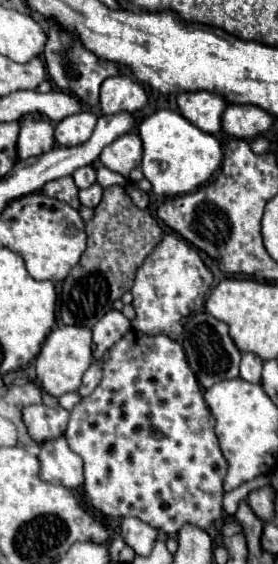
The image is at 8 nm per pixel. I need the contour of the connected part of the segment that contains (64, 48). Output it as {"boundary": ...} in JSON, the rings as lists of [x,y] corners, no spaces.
{"boundary":[[[39,17],[39,21],[43,21],[47,25],[47,43],[43,49],[43,59],[47,65],[47,73],[51,75],[51,81],[65,93],[71,93],[75,97],[79,97],[81,103],[89,105],[89,107],[97,107],[99,105],[99,87],[107,77],[119,75],[125,65],[115,63],[115,61],[103,61],[99,59],[95,53],[91,53],[89,49],[83,47],[79,35],[75,31],[67,31],[63,29],[55,19],[51,17]]]}

